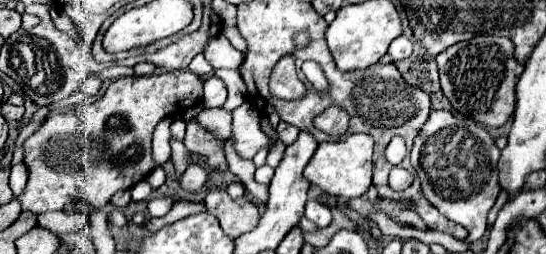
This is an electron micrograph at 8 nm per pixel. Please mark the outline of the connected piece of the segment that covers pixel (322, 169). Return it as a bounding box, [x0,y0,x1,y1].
[303,133,373,201]

